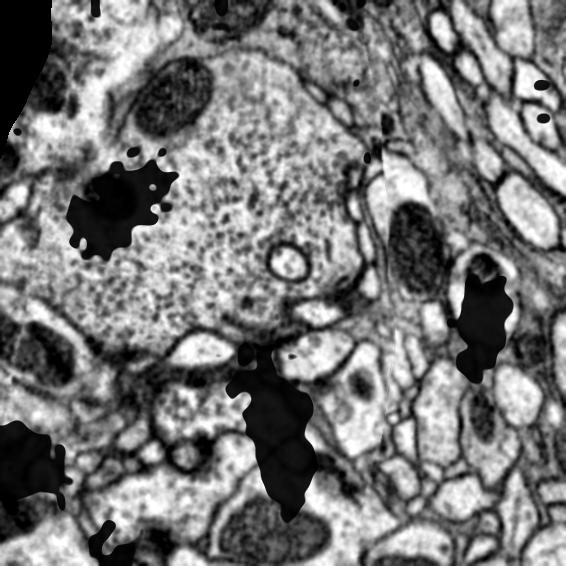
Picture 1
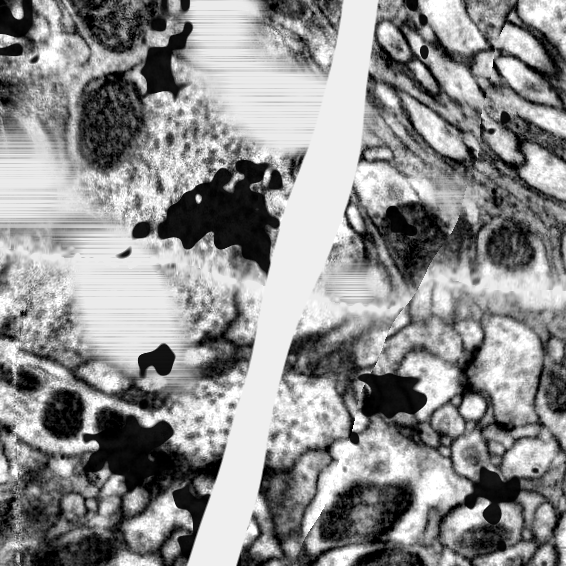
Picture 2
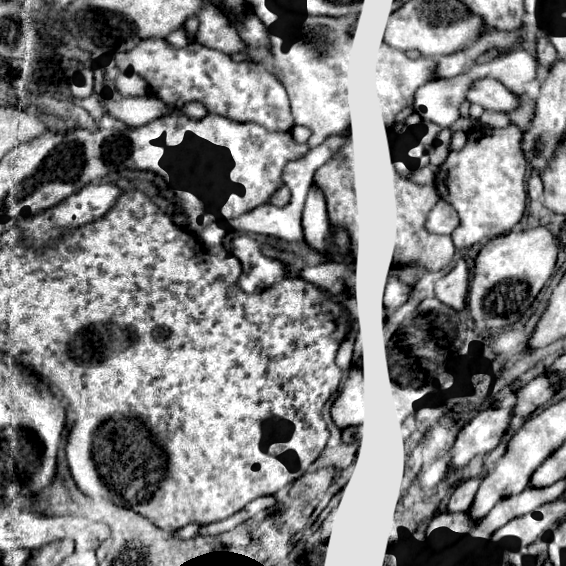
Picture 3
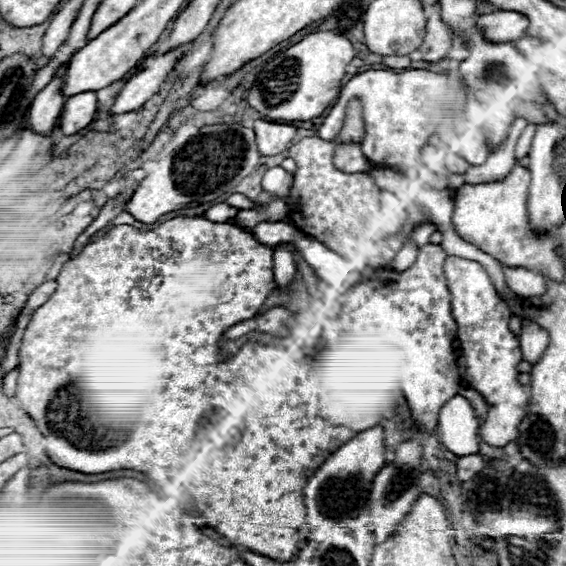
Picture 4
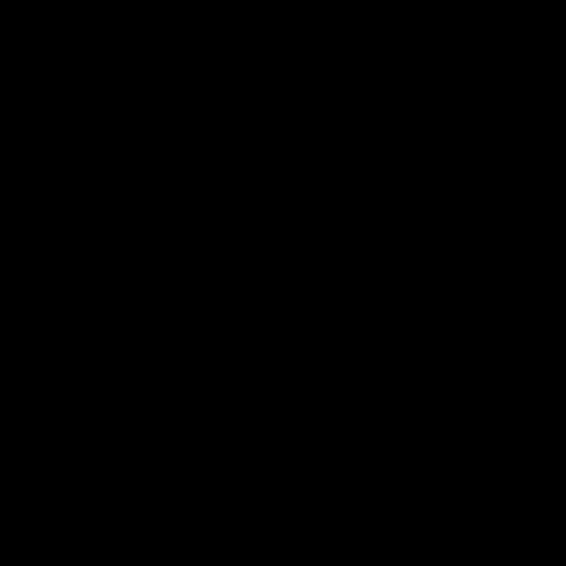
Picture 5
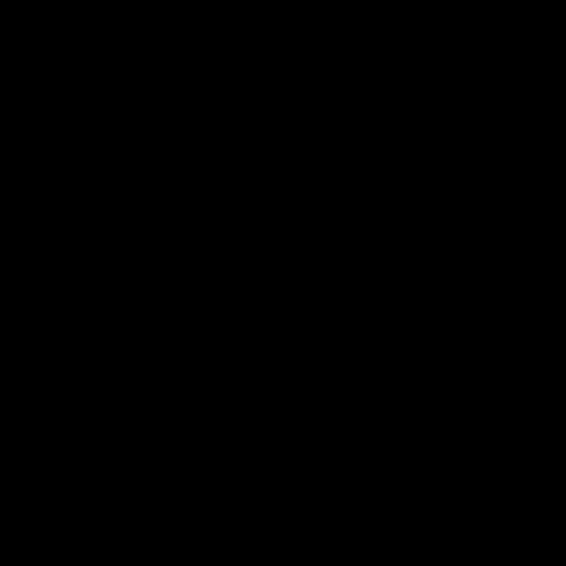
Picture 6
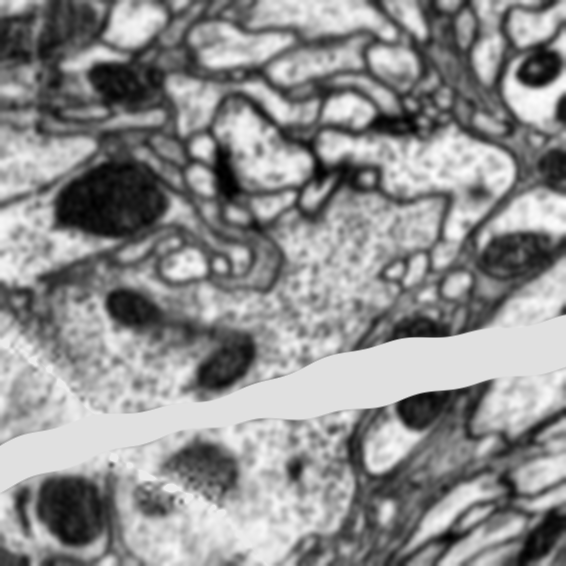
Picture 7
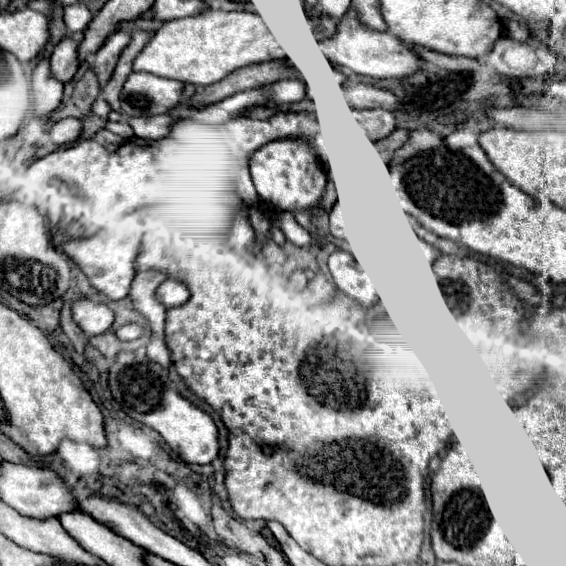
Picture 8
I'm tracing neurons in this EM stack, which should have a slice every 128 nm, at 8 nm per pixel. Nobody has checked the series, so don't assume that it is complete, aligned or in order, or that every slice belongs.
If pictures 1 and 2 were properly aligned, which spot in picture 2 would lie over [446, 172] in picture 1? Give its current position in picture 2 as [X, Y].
[426, 171]

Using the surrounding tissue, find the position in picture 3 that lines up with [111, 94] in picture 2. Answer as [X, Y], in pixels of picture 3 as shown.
[128, 484]

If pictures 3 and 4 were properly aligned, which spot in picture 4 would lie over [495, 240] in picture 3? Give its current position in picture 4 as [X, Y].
[327, 102]

